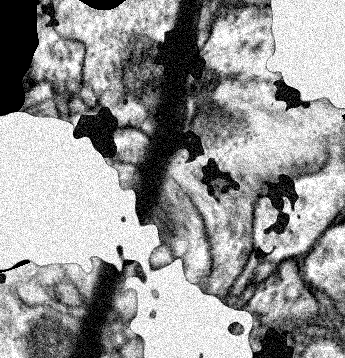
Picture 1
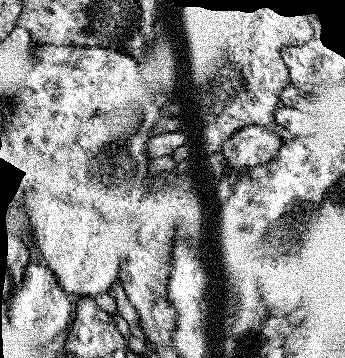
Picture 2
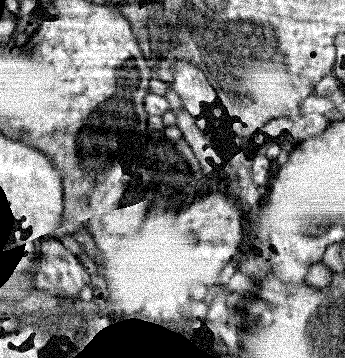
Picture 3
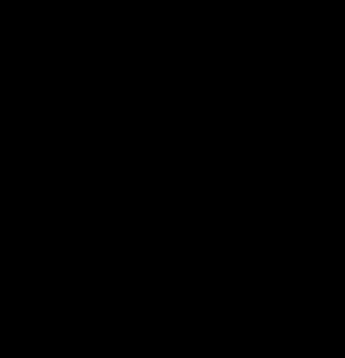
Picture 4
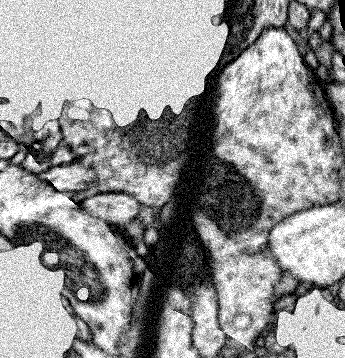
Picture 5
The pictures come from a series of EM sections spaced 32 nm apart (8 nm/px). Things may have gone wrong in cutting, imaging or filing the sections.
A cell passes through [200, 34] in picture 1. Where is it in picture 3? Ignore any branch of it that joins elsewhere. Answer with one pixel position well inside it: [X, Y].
[143, 39]

